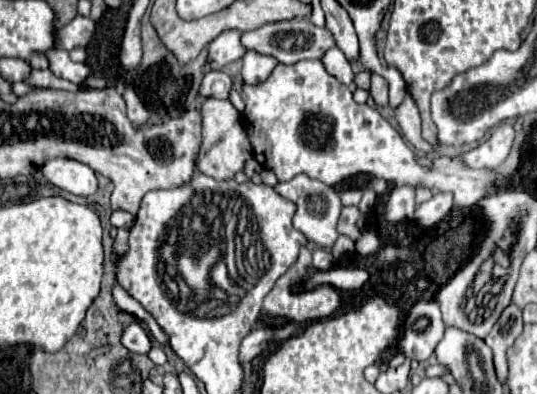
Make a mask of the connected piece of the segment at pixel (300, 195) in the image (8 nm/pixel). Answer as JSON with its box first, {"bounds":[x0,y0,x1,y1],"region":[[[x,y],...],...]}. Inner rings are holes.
{"bounds":[275,175,343,249],"region":[[[297,175],[291,181],[277,183],[275,185],[275,191],[281,197],[285,197],[285,199],[289,199],[289,201],[293,201],[297,205],[297,213],[293,217],[293,227],[295,229],[299,229],[307,239],[315,241],[317,245],[321,245],[325,249],[331,249],[335,245],[335,241],[339,237],[337,235],[337,229],[335,229],[337,227],[337,217],[339,217],[337,215],[337,209],[341,213],[341,207],[343,205],[341,205],[341,199],[339,199],[339,195],[337,195],[337,191],[333,187],[329,187],[323,181],[317,181],[313,177]]]}

